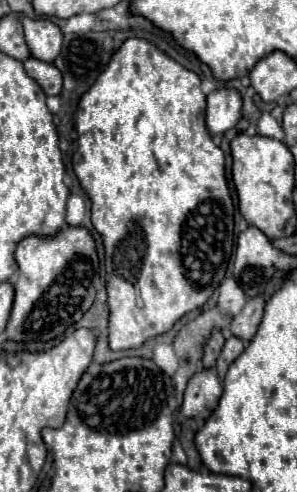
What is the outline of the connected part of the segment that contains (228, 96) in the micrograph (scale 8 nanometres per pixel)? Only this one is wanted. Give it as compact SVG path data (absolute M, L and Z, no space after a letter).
M221 88L207 96L207 114L209 116L209 134L225 134L241 118L241 96L237 90Z

